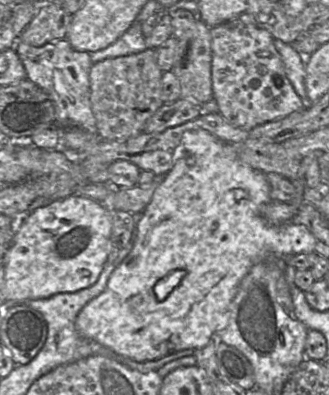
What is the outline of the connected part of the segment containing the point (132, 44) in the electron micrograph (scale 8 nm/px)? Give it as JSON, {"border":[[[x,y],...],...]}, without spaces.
{"border":[[[134,22],[113,44],[102,50],[89,53],[94,64],[107,58],[137,54],[146,49],[147,45],[142,31],[142,24]]]}

